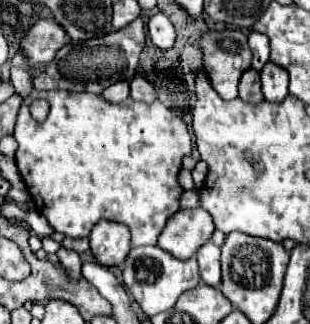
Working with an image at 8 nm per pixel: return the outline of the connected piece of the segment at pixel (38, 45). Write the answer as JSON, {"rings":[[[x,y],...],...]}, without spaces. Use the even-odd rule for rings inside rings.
{"rings":[[[38,20],[38,22],[28,30],[28,34],[22,38],[22,50],[28,54],[30,64],[46,64],[46,62],[50,62],[50,60],[54,58],[54,54],[56,54],[66,42],[68,42],[66,32],[64,32],[60,26],[56,26],[54,20]]]}

